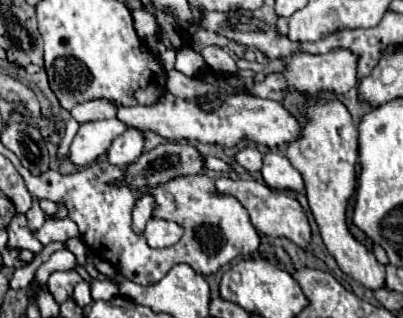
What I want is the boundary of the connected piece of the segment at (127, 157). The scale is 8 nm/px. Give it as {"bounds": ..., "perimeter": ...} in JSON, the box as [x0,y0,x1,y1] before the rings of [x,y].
{"bounds":[107,129,143,165],"perimeter":[[[127,129],[107,149],[107,161],[111,165],[129,165],[143,153],[143,133],[139,129]]]}

